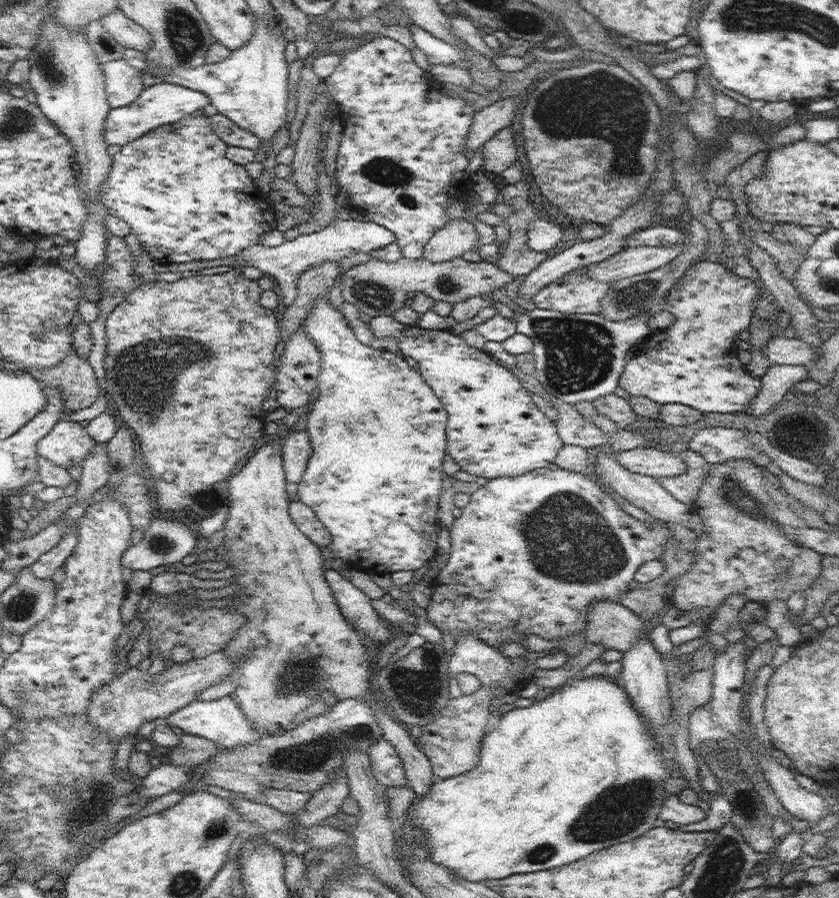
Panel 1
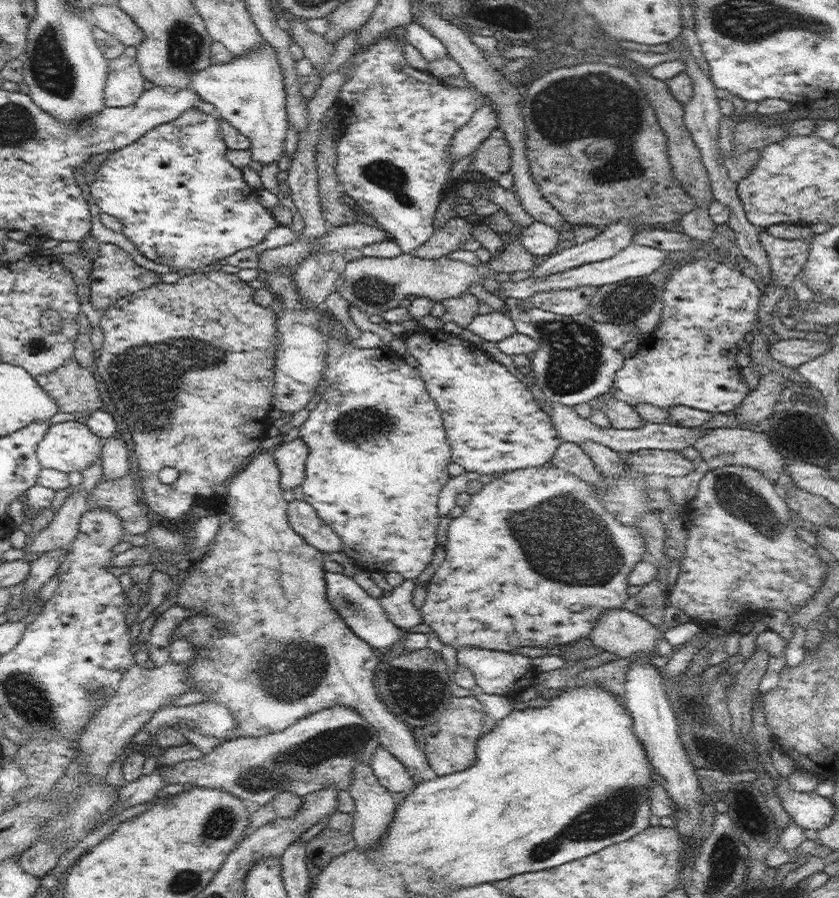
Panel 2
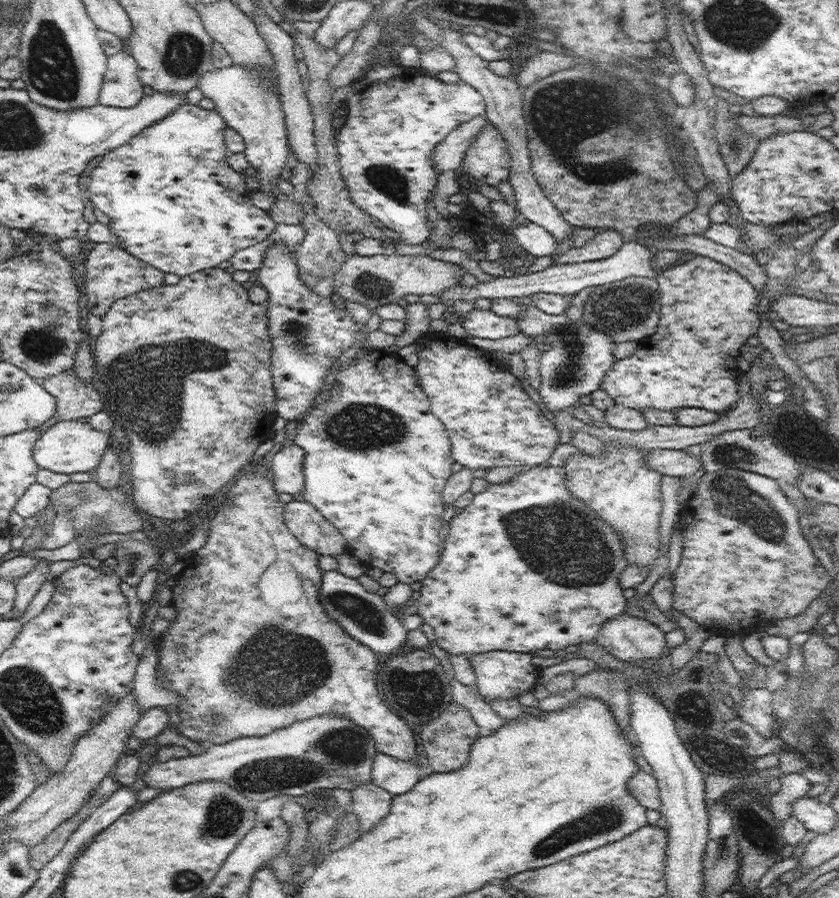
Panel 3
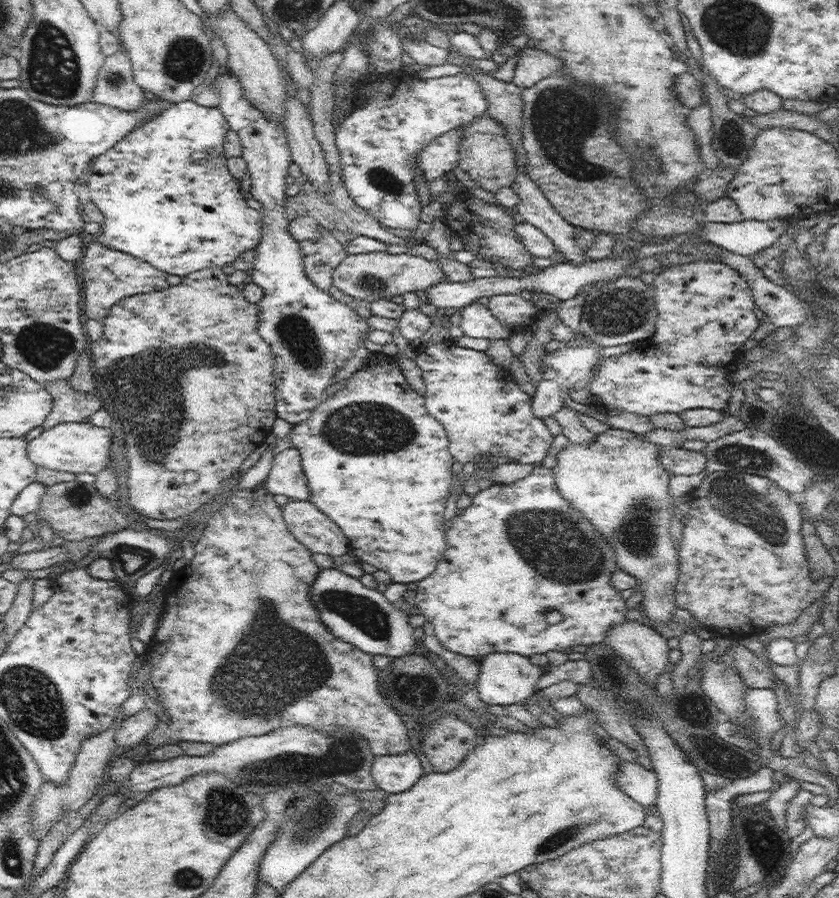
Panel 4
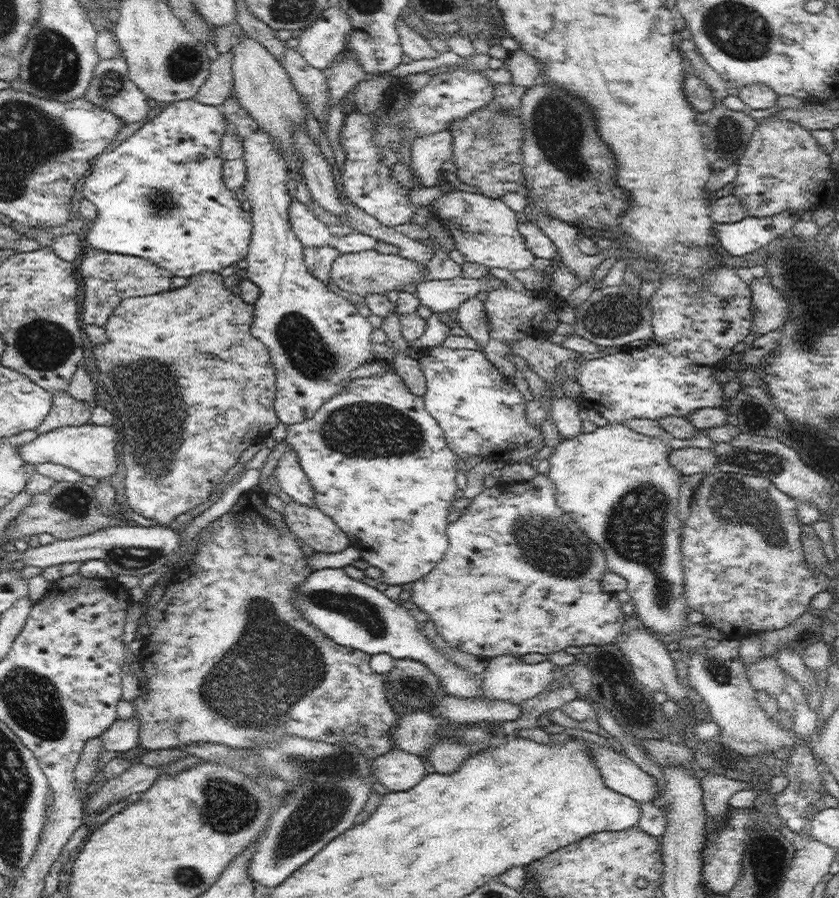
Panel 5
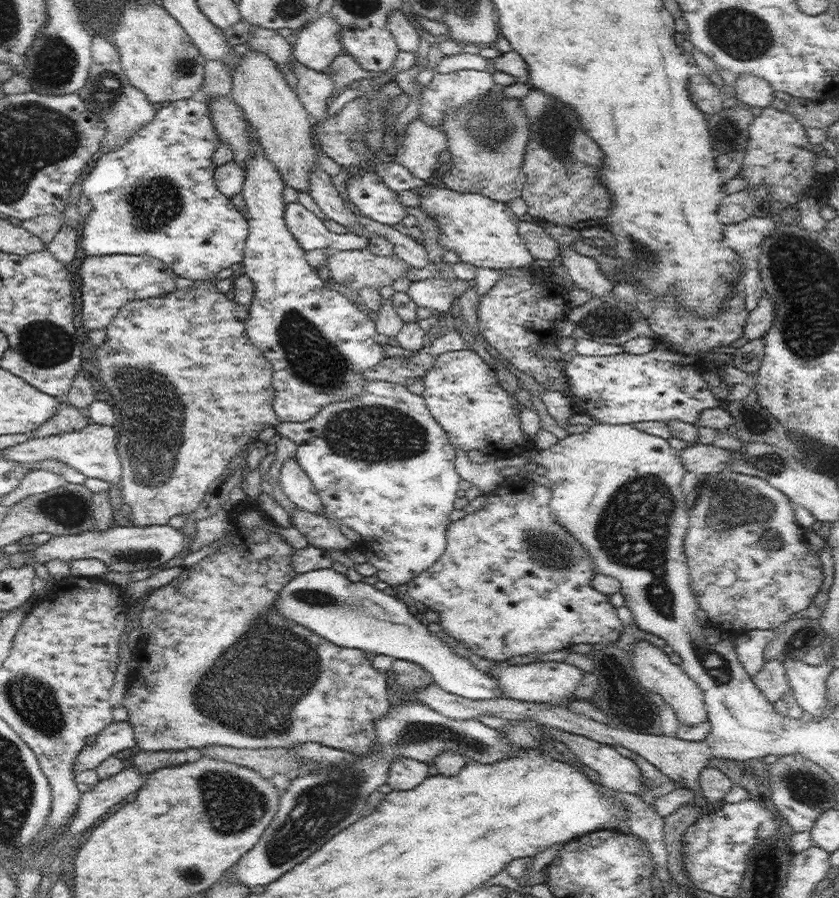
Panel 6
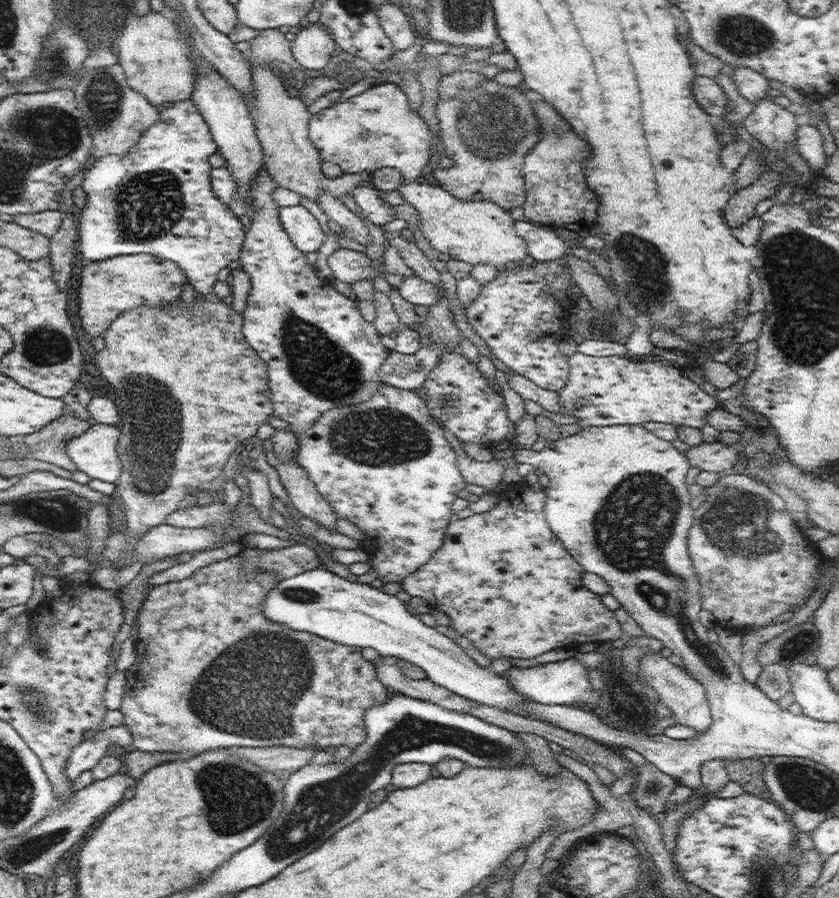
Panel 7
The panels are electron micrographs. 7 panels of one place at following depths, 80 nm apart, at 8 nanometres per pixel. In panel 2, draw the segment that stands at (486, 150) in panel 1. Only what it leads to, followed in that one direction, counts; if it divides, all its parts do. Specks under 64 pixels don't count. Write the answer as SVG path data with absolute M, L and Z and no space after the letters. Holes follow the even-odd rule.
M496 127L490 136L482 143L475 152L472 154L473 161L470 165L473 165L475 170L485 174L488 178L498 179L501 174L509 172L511 170L512 163L512 149L510 148L508 139L503 130Z

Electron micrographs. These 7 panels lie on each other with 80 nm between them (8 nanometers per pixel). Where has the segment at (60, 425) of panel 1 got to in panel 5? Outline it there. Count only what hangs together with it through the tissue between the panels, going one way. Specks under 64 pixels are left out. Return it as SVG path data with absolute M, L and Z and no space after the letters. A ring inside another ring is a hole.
M93 423L84 426L66 426L50 430L19 446L19 455L30 464L37 465L43 462L53 462L68 466L78 471L82 476L93 476L94 478L110 478L118 468L116 461L116 439L118 430L108 426L99 426Z

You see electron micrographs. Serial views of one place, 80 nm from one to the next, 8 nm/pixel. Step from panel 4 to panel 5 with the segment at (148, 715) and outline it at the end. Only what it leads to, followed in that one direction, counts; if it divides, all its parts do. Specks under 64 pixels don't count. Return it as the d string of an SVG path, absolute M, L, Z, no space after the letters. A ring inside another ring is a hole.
M136 717L116 719L99 737L103 742L103 756L108 751L126 751L136 747L140 738L140 721Z

